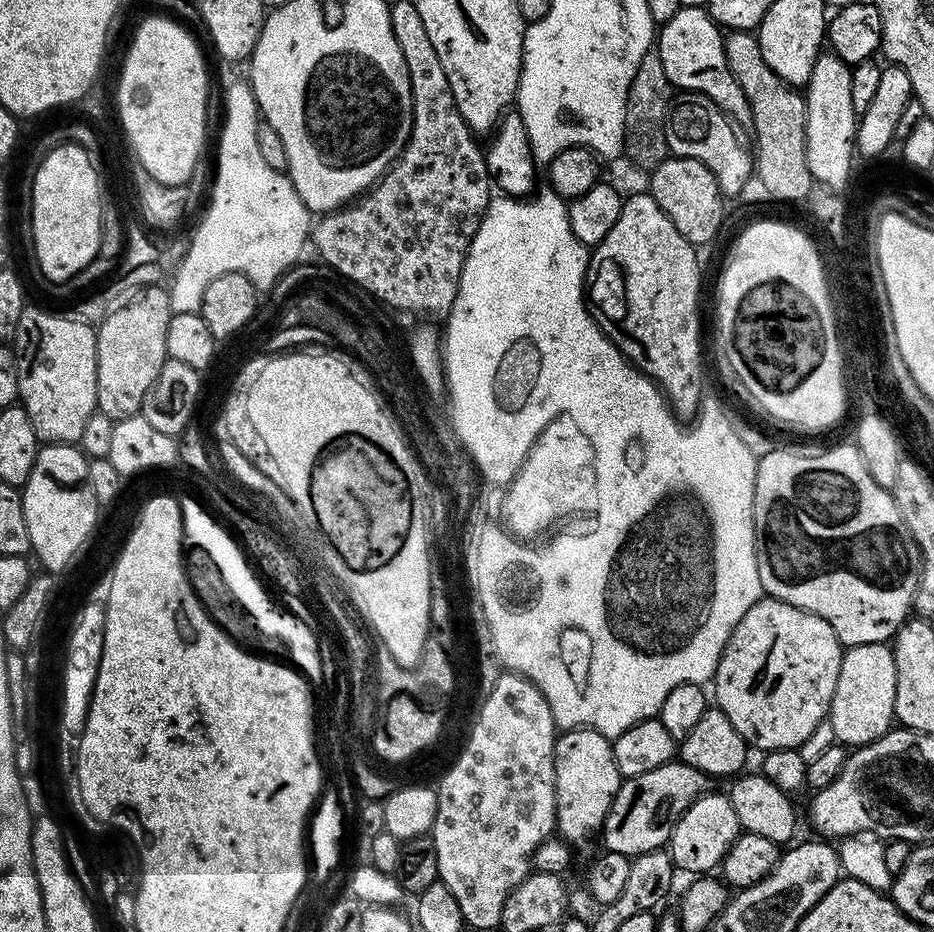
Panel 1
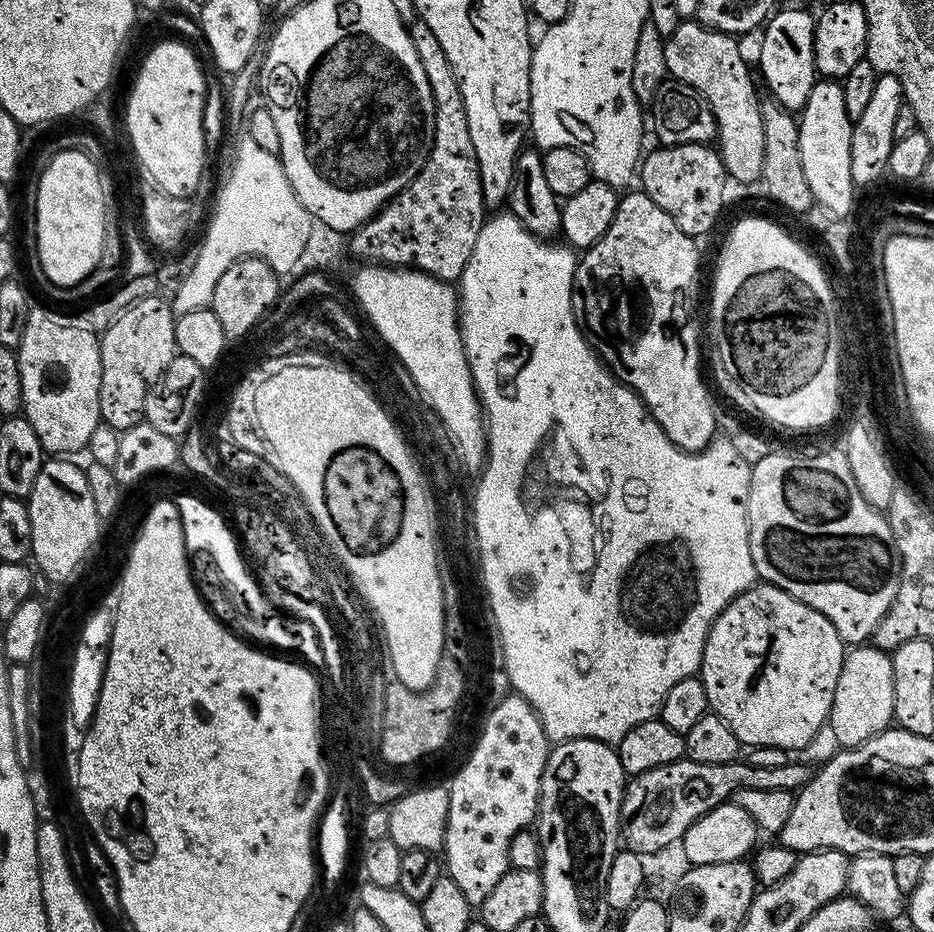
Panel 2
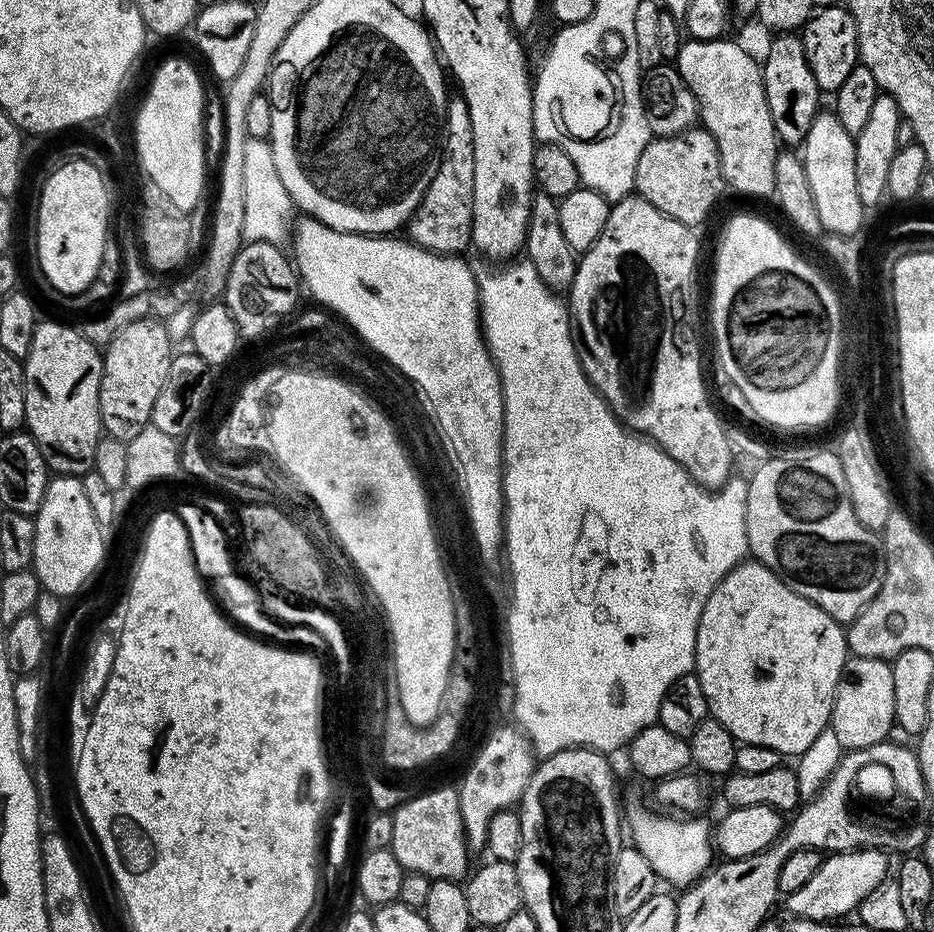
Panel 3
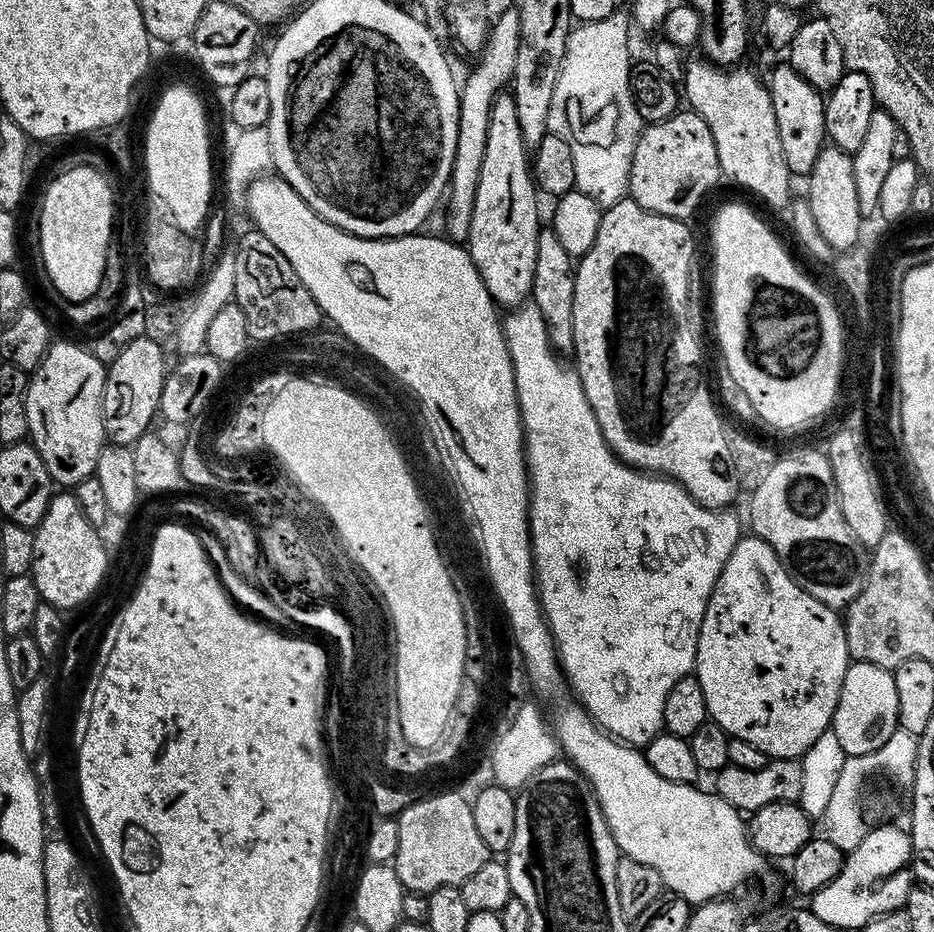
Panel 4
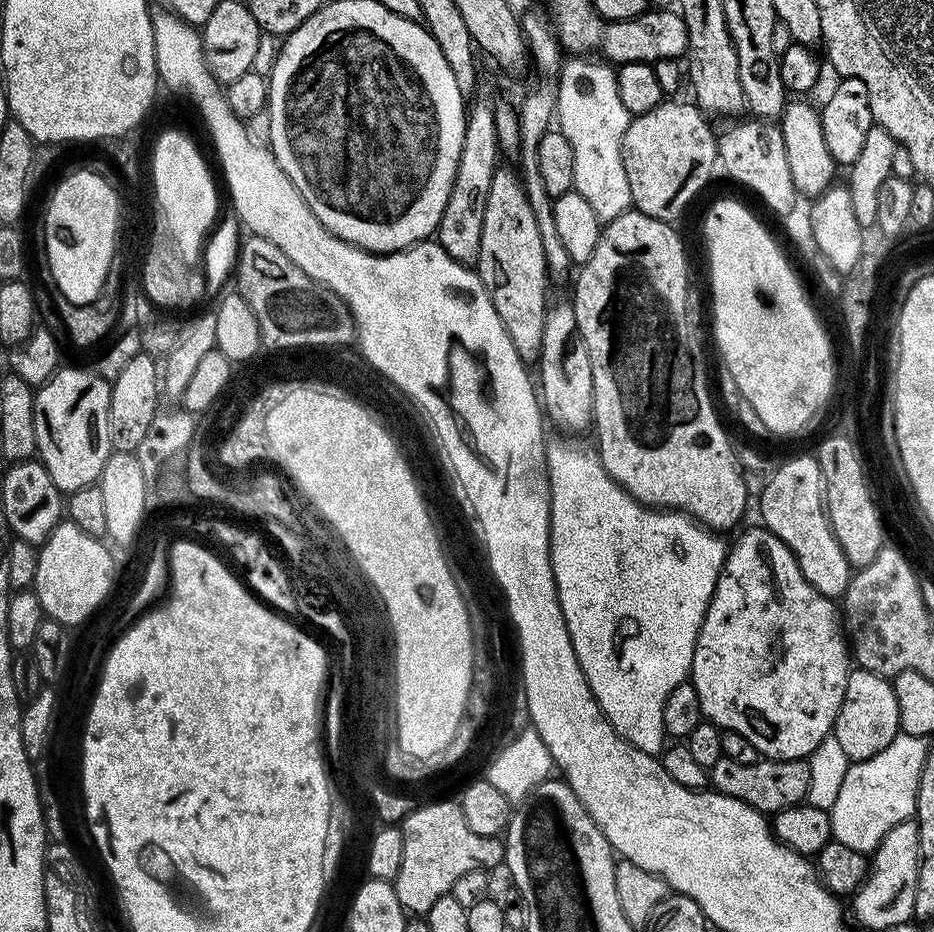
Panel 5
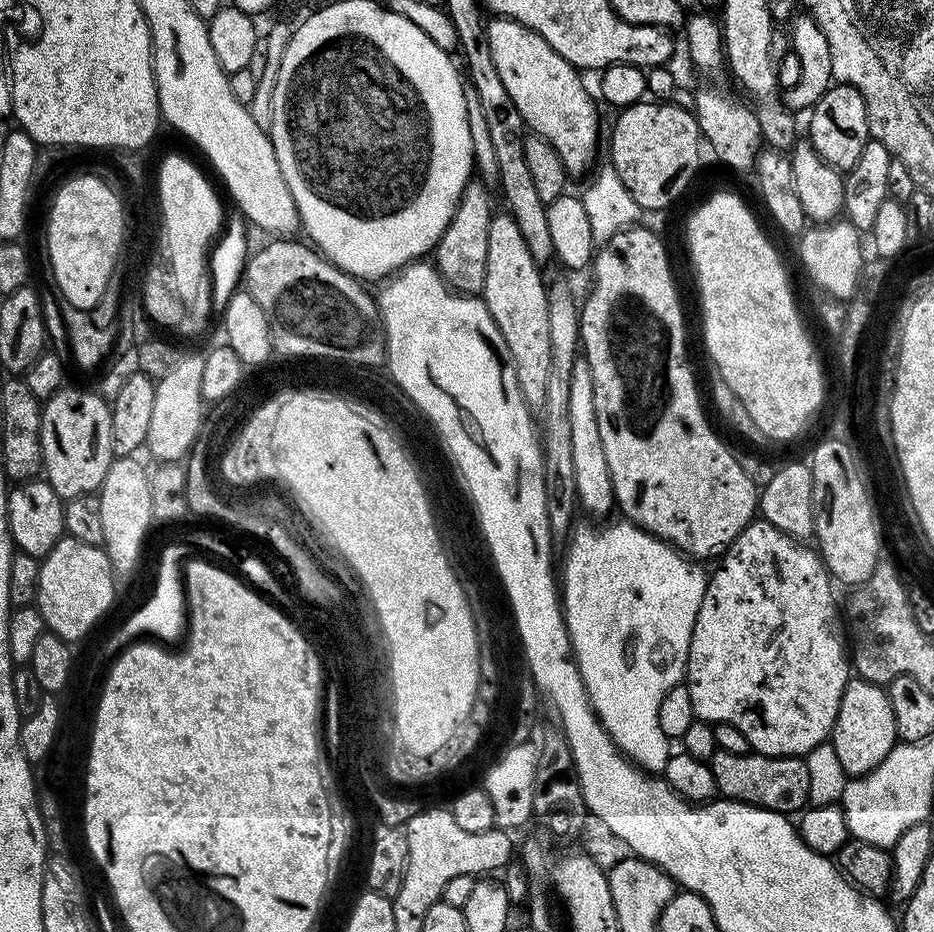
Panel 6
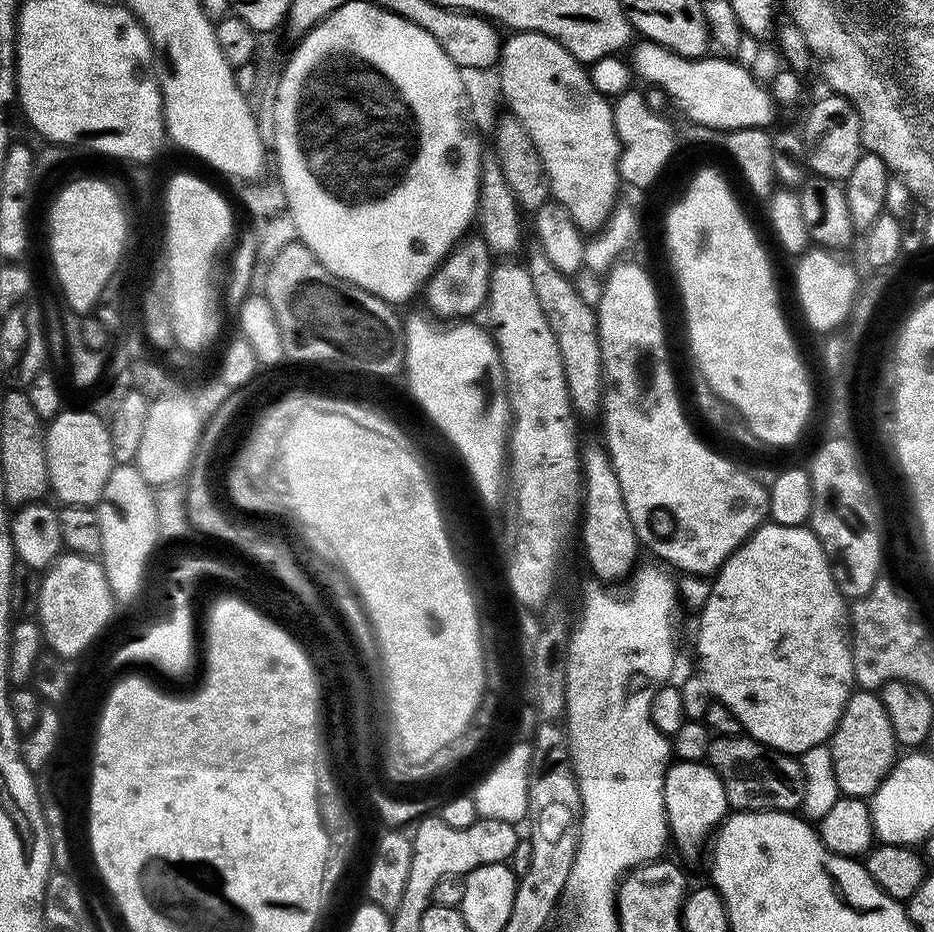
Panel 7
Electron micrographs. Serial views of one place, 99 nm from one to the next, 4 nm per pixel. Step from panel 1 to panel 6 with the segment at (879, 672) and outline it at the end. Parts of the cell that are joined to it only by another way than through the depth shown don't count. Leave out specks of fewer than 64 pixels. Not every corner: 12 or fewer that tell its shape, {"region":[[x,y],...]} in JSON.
{"region":[[849,679],[830,742],[849,778],[898,742],[881,685]]}

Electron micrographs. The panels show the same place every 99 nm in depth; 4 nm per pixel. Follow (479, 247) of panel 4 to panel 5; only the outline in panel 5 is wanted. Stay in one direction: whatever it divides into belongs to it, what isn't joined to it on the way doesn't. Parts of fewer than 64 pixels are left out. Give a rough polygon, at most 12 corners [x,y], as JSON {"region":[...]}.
{"region":[[497,167],[475,267],[526,362],[550,303],[515,171]]}

